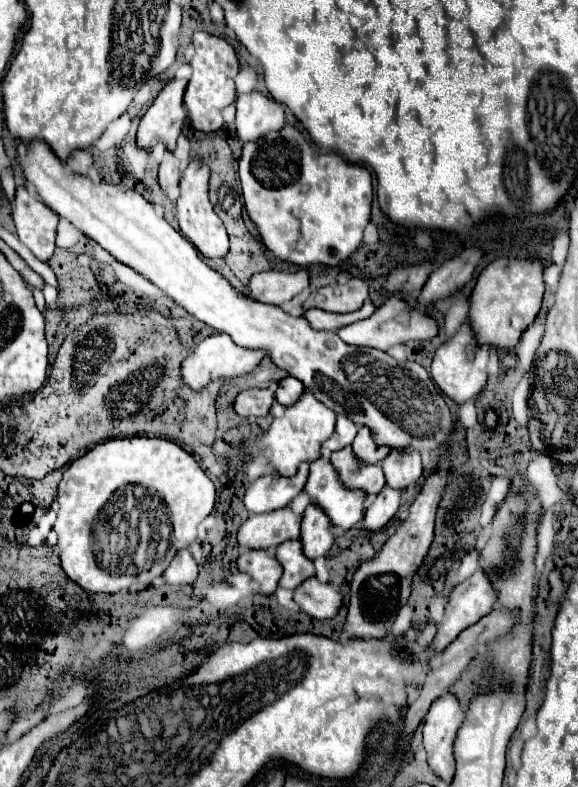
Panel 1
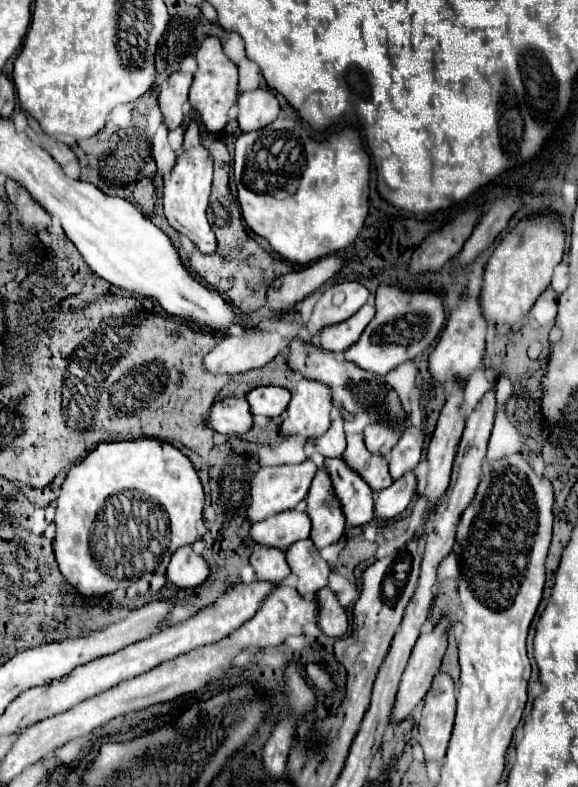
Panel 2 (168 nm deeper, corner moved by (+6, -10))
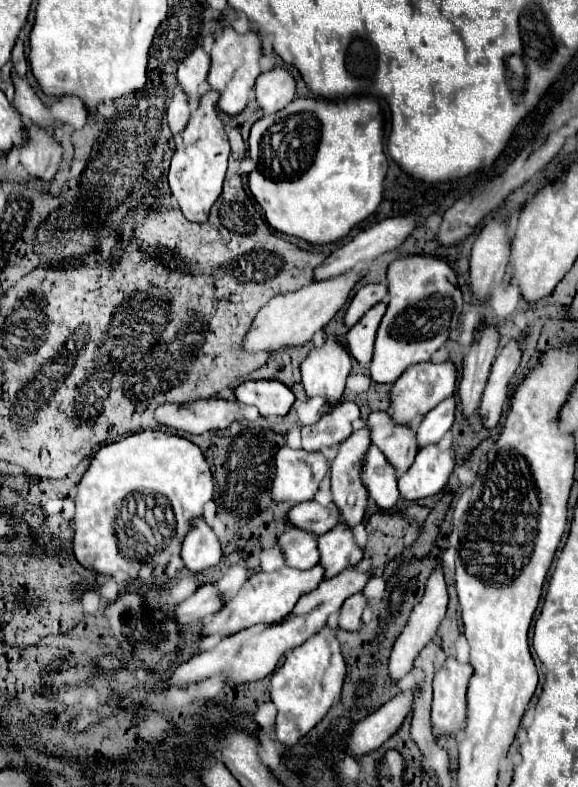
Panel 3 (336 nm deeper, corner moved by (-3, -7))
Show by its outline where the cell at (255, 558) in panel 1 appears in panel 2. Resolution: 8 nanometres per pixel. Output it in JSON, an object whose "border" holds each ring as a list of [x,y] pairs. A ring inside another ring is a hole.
{"border":[[[256,545],[250,555],[250,565],[258,581],[268,581],[272,585],[280,585],[290,575],[290,567],[286,565],[282,549],[266,549]]]}

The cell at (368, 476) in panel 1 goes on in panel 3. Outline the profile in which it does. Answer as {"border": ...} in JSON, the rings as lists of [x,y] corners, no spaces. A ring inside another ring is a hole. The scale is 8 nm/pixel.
{"border":[[[373,412],[367,420],[367,428],[371,430],[371,440],[389,462],[393,462],[399,474],[407,472],[417,454],[415,430],[409,424],[395,424],[389,412]]]}

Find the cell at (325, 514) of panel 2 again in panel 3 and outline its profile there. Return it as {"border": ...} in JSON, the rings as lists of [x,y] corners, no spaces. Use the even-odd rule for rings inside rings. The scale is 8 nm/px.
{"border":[[[363,426],[361,430],[355,430],[345,442],[341,442],[339,446],[339,452],[335,456],[335,460],[331,462],[331,492],[333,492],[333,500],[341,512],[341,520],[349,526],[355,526],[363,520],[363,512],[365,512],[365,506],[367,506],[367,500],[369,500],[369,494],[367,494],[367,488],[363,486],[361,482],[361,466],[365,462],[365,454],[371,446],[371,434],[369,434],[369,428]]]}

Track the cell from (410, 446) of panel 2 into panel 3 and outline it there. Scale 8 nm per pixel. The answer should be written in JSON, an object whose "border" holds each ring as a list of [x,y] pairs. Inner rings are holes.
{"border":[[[451,396],[443,400],[439,406],[435,406],[431,412],[427,412],[425,420],[417,430],[419,448],[439,442],[443,434],[453,426],[453,422],[455,422],[455,398]]]}

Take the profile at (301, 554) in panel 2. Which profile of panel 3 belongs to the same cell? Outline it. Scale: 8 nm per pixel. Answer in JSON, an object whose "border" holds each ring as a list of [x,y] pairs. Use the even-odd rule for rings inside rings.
{"border":[[[337,524],[333,530],[319,536],[319,552],[319,562],[327,570],[327,578],[339,574],[347,566],[359,564],[363,558],[363,548],[355,542],[353,528],[345,524]]]}

